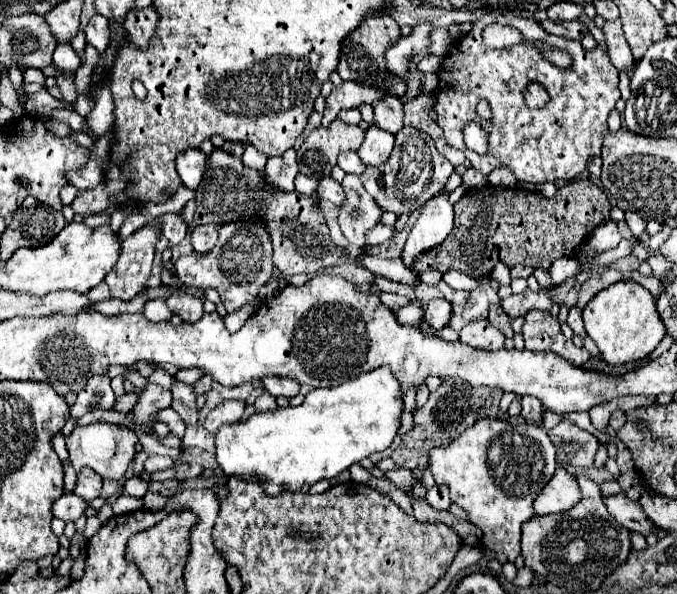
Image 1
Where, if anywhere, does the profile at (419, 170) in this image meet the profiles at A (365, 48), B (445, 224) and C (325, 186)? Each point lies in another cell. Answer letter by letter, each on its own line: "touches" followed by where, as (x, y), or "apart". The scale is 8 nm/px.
A: apart
B: touches (430, 199)
C: apart

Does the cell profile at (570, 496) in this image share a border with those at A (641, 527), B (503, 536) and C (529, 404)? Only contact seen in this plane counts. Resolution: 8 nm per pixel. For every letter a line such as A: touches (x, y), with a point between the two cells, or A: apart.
A: apart
B: touches (541, 488)
C: apart

